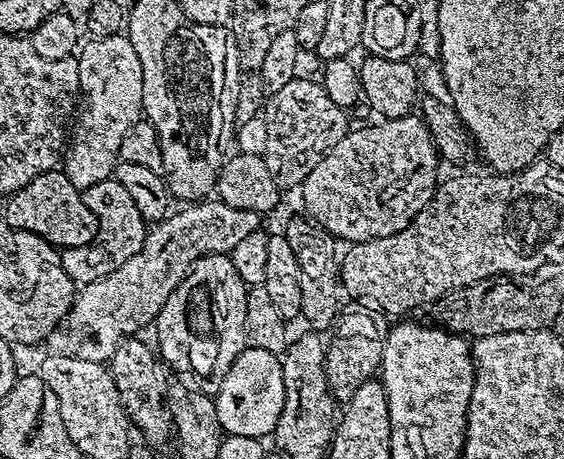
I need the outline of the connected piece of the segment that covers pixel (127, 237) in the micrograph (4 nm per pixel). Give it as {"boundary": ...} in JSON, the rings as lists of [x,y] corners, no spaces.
{"boundary":[[[115,178],[97,182],[83,192],[87,206],[97,215],[97,233],[87,246],[66,248],[61,252],[63,270],[73,279],[74,285],[82,286],[107,278],[118,270],[123,262],[138,254],[144,246],[147,225],[135,207],[127,189],[119,186]]]}

